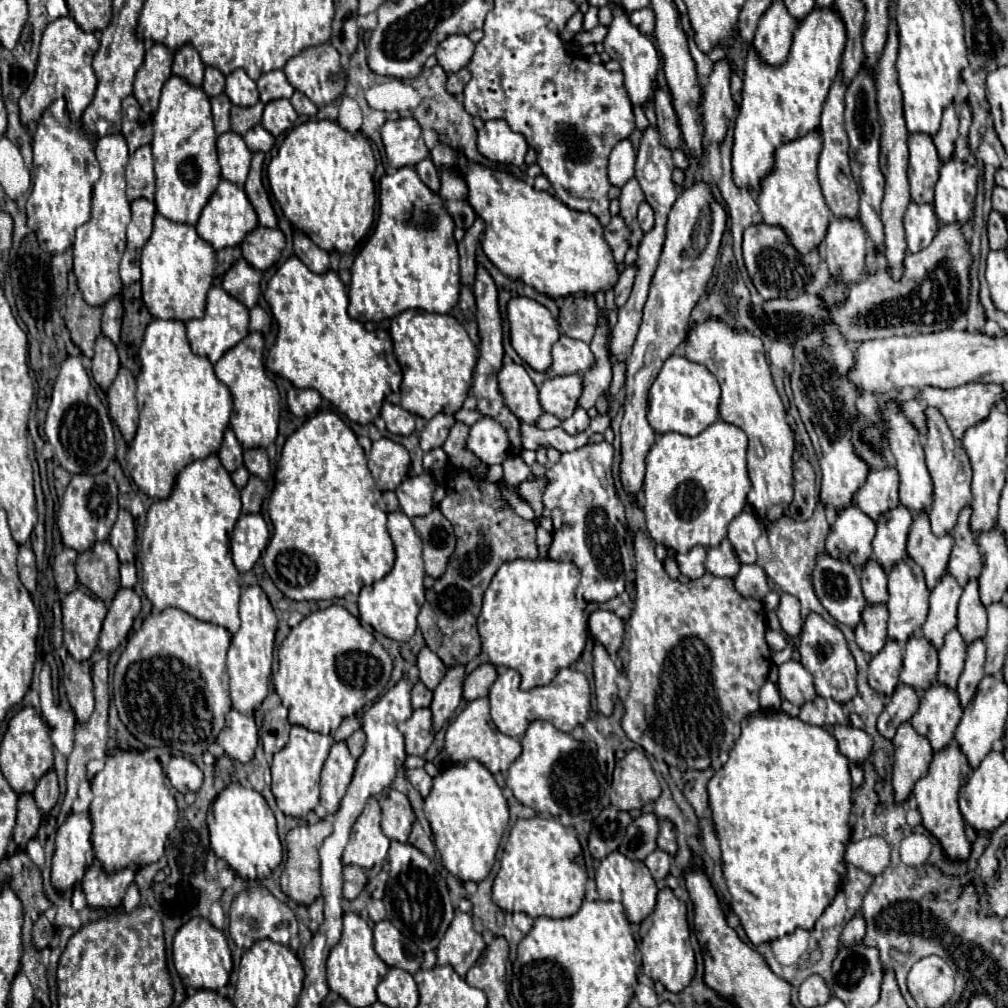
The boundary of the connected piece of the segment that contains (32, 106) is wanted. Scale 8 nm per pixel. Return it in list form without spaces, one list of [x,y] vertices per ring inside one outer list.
[[[60,17],[48,23],[40,41],[40,55],[34,79],[28,91],[24,91],[24,95],[18,101],[20,121],[24,127],[36,123],[46,111],[46,107],[60,97],[66,101],[66,109],[72,121],[78,121],[82,117],[84,109],[92,103],[96,93],[96,75],[92,69],[92,57],[96,51],[98,39],[92,33],[84,33],[72,17]]]

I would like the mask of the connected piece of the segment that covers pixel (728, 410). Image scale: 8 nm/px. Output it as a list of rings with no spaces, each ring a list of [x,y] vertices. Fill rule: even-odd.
[[[706,319],[690,331],[686,339],[686,357],[694,363],[704,365],[718,379],[722,387],[720,419],[740,427],[748,435],[748,473],[752,481],[748,503],[764,525],[776,523],[794,497],[794,435],[786,423],[782,399],[772,383],[762,341],[750,333],[740,333],[726,327],[720,319]]]

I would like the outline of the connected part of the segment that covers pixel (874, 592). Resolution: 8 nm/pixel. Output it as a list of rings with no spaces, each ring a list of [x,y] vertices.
[[[868,561],[860,571],[862,591],[868,601],[868,605],[886,605],[888,601],[888,585],[886,585],[886,573],[876,561]]]

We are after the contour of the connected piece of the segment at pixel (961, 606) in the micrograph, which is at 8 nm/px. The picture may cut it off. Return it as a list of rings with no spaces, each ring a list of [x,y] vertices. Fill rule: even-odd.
[[[968,581],[958,603],[958,631],[966,645],[986,635],[986,609],[978,597],[978,581]]]

